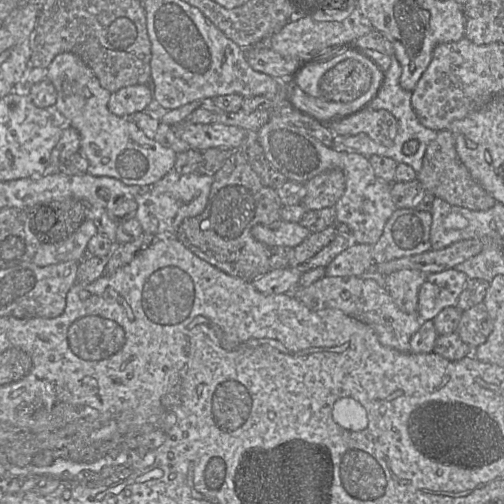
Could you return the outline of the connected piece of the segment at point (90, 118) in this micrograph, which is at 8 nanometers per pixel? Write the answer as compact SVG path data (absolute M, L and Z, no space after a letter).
M61 53L47 69L47 77L57 91L54 107L64 116L66 124L78 131L79 152L89 162L88 174L115 178L126 185L149 187L174 170L177 153L148 138L130 118L110 112L111 92L100 85L95 73L77 55Z

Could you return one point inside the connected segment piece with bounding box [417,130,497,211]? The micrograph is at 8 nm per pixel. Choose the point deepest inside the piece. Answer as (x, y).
(443, 174)

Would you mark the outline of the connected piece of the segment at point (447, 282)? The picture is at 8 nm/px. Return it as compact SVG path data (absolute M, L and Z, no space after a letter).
M454 268L428 275L418 292L421 321L433 320L444 308L456 306L467 280L465 273Z

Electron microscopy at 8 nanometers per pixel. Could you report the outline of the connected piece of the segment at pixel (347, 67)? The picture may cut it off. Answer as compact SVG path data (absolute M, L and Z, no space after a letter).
M333 58L323 62L323 68L332 66L320 79L321 99L332 102L352 102L364 95L371 85L370 70L357 60L347 59L335 65Z

